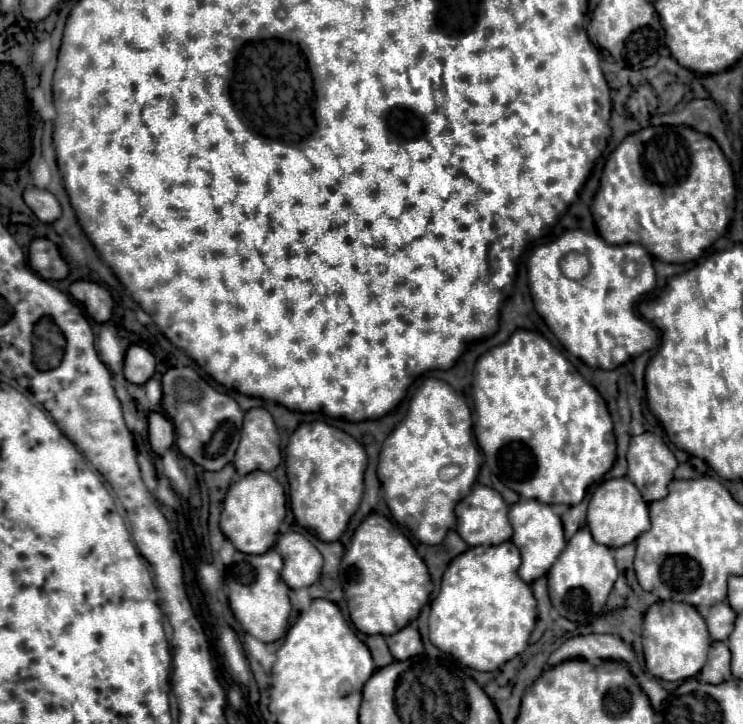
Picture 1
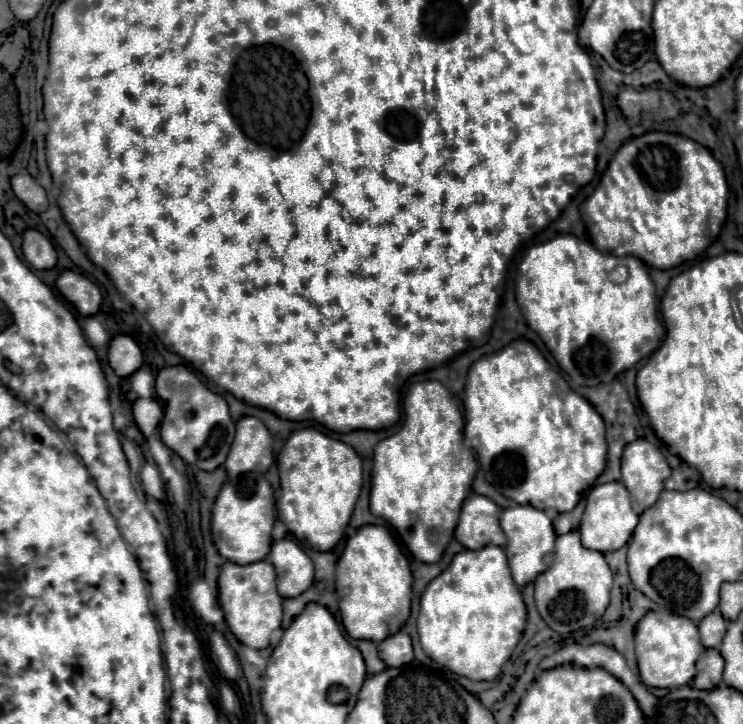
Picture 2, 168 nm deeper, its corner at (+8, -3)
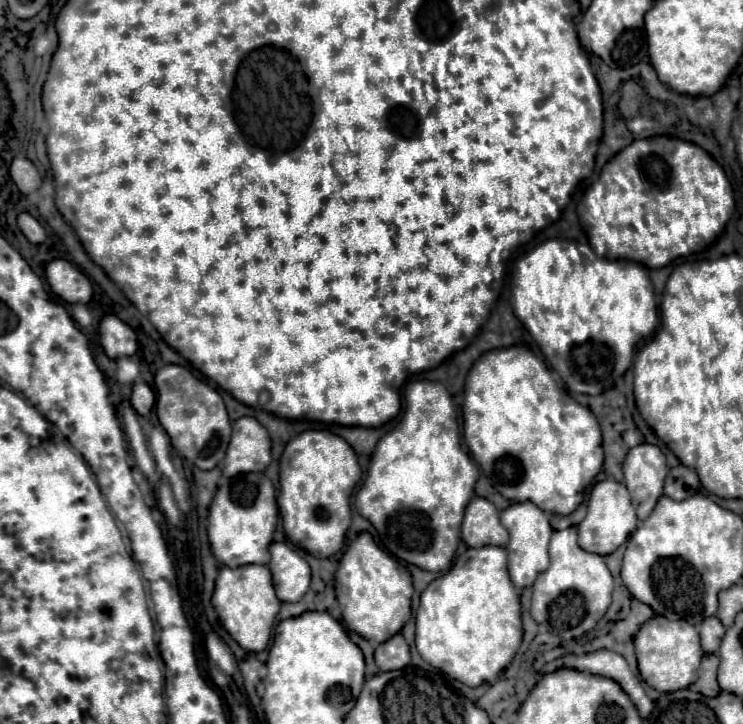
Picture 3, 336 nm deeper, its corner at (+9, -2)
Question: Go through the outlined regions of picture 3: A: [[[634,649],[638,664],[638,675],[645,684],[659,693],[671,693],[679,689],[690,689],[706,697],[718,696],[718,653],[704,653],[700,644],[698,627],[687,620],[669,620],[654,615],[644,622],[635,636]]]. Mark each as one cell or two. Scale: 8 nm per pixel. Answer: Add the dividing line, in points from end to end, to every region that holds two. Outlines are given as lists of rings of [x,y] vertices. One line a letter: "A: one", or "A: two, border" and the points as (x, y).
A: two, border (704, 653), (698, 665), (697, 678), (688, 688)

